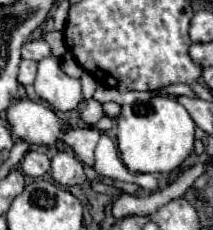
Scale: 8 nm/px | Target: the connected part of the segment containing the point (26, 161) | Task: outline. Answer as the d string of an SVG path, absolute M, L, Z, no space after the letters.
M29 150L23 160L21 160L21 170L31 176L31 178L39 178L39 176L45 176L47 170L51 168L51 160L47 154L43 152L35 152L35 150Z

